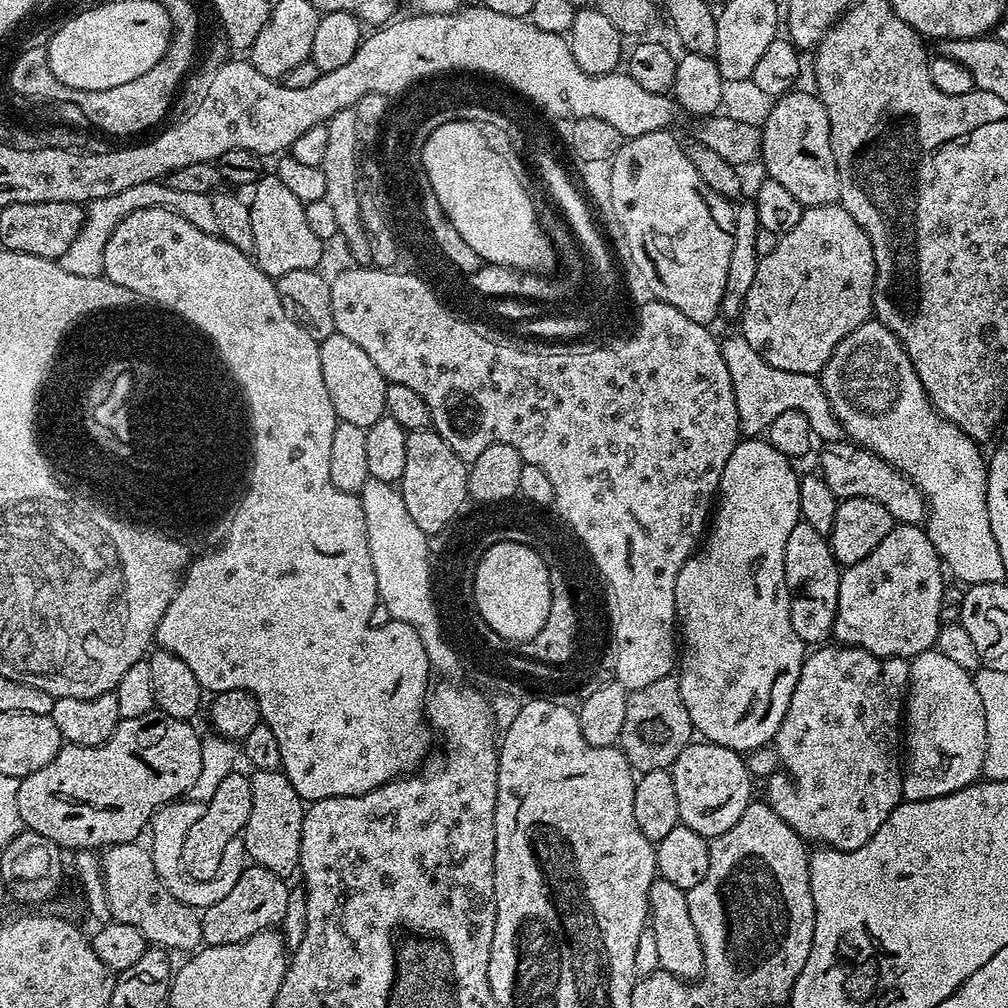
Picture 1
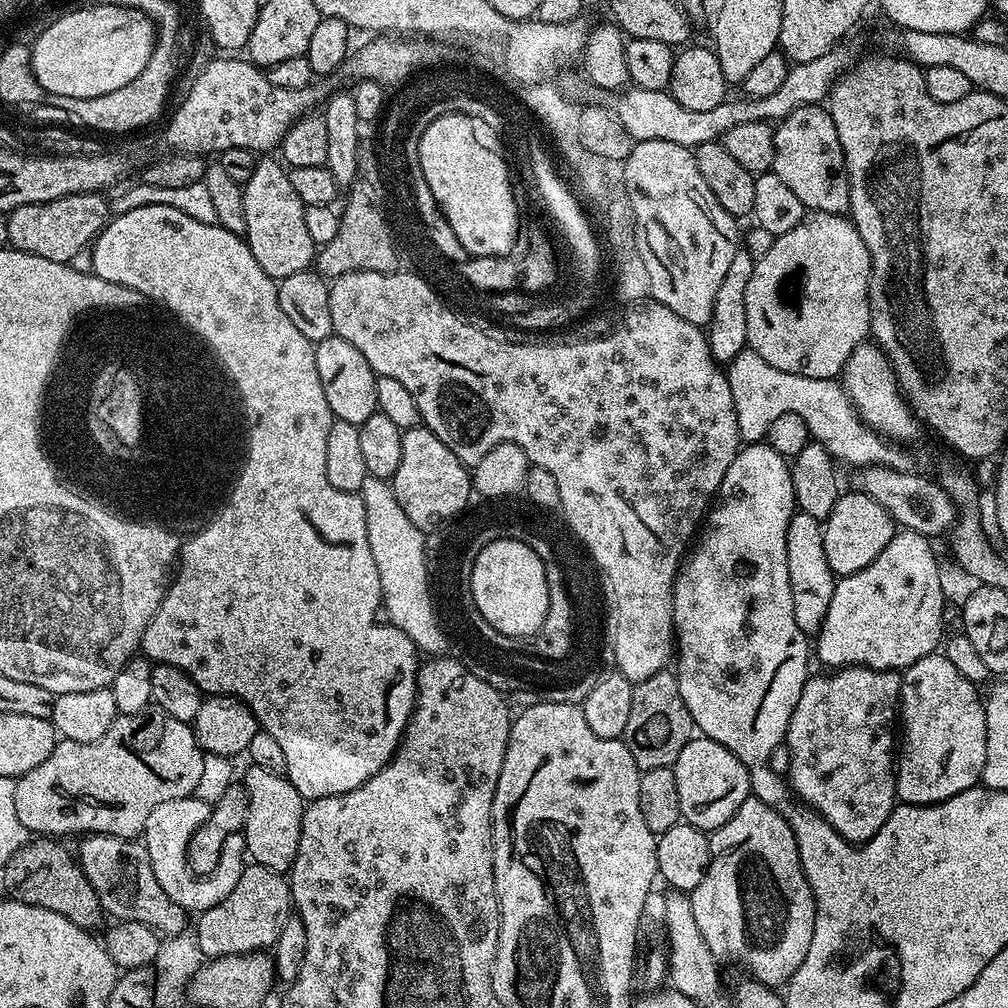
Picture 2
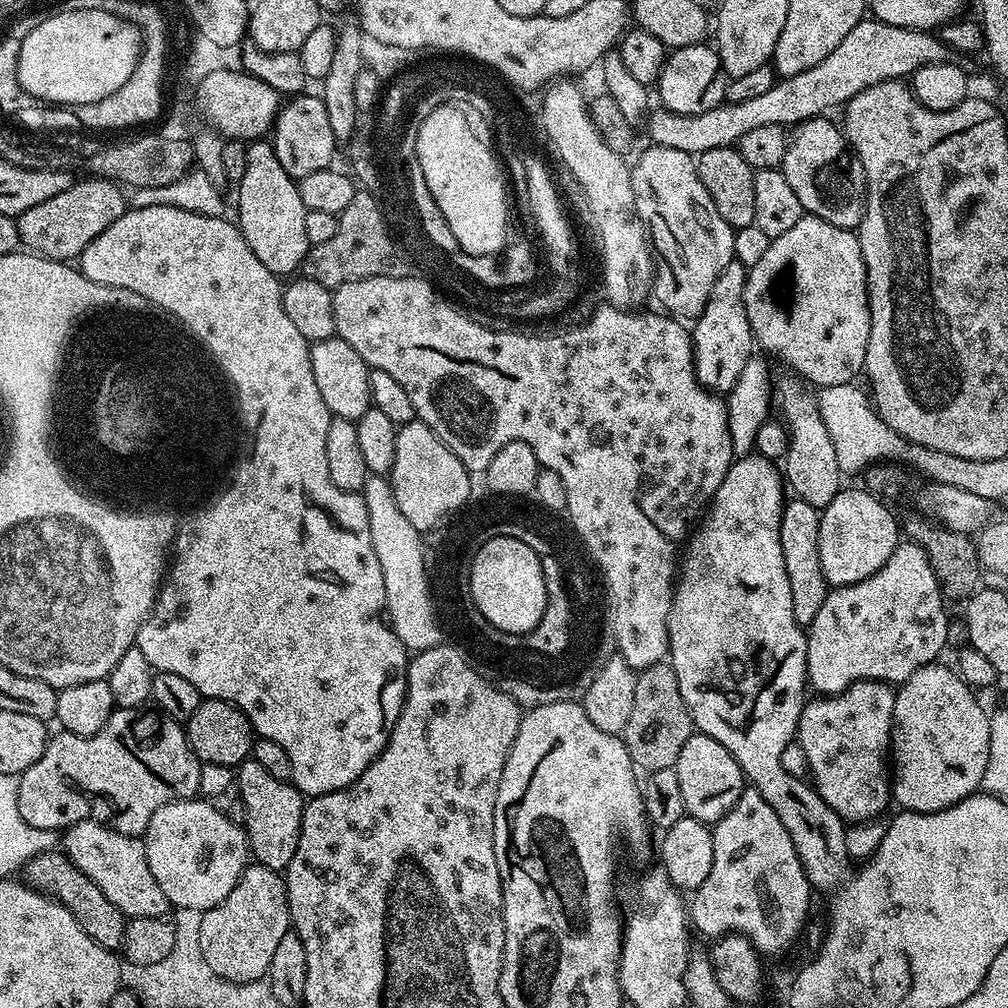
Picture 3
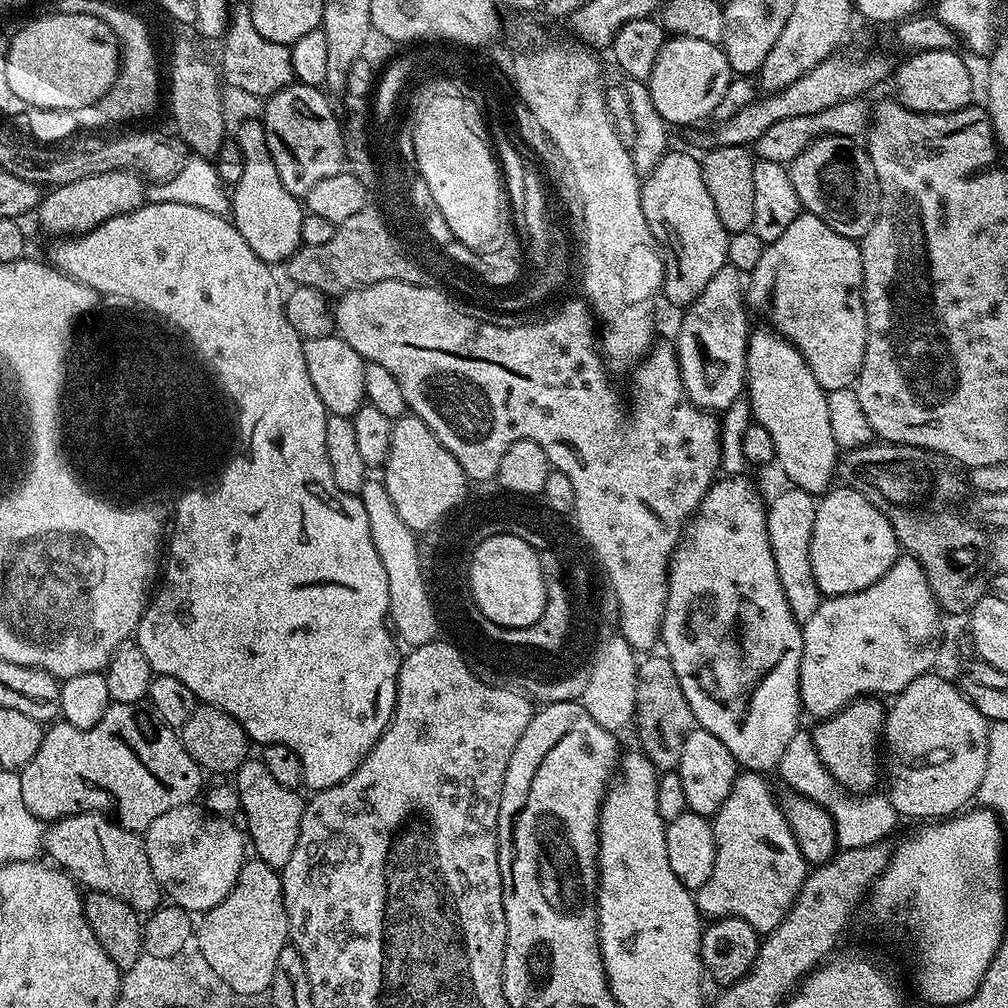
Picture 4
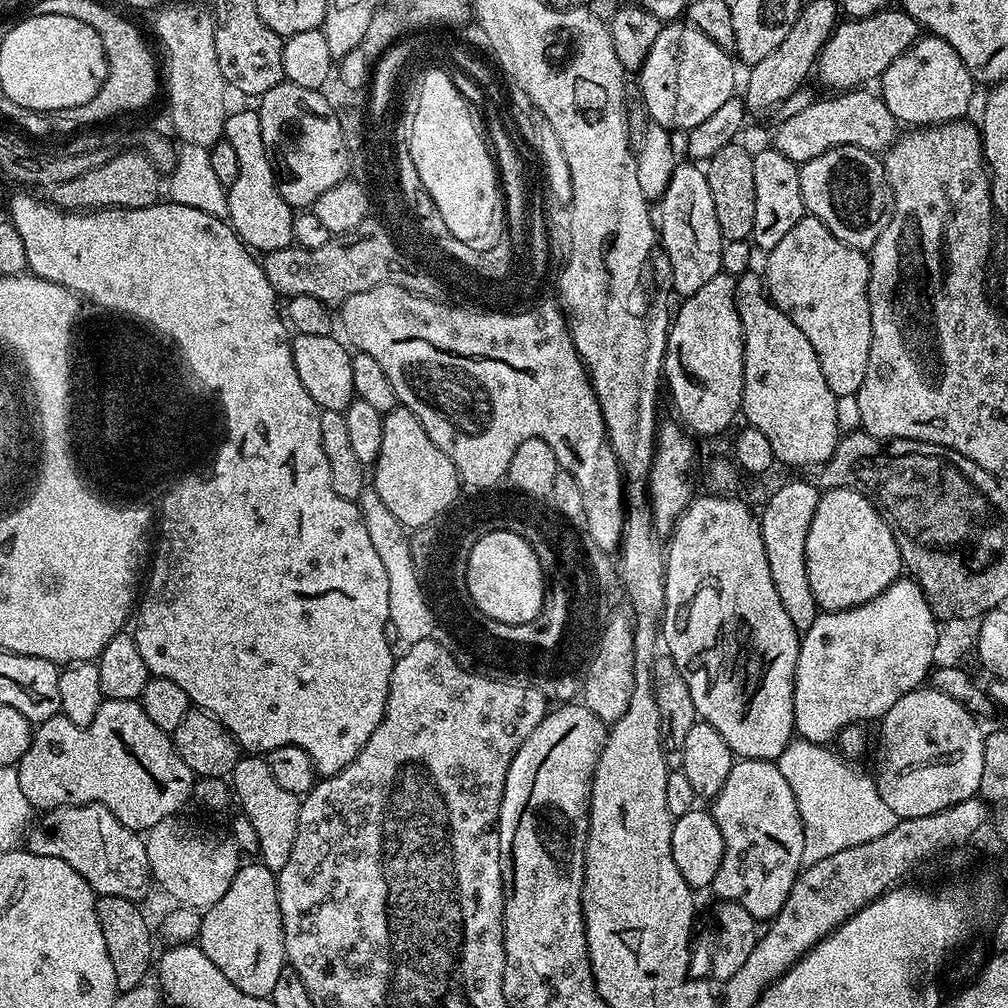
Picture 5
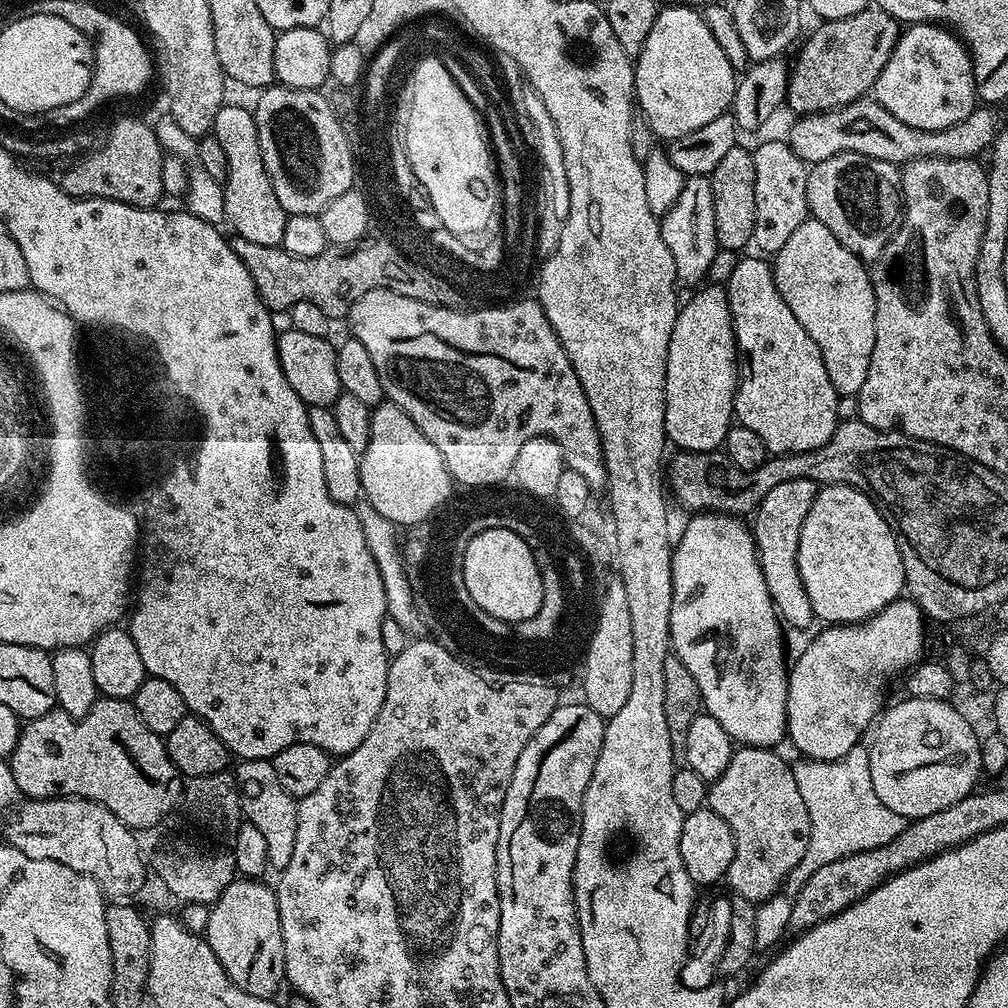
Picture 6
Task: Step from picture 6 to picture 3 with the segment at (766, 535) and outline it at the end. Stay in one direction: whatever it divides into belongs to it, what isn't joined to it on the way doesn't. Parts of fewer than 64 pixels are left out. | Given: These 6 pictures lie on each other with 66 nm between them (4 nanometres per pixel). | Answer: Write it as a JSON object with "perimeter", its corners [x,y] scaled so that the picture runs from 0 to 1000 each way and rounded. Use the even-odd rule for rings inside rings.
{"perimeter":[[[786,494],[779,499],[774,519],[776,534],[776,558],[780,558],[780,569],[784,573],[784,593],[788,597],[788,613],[801,621],[808,617],[815,597],[819,597],[823,580],[815,569],[815,558],[812,558],[812,526],[814,505],[804,502],[804,498]]]}

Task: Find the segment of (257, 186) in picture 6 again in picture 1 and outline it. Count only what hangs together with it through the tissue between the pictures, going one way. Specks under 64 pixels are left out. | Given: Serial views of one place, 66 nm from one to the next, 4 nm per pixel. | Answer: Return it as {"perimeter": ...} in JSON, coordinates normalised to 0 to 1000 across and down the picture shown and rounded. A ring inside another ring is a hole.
{"perimeter":[[[272,173],[259,174],[249,190],[250,198],[246,202],[252,227],[252,248],[249,253],[256,265],[271,276],[288,272],[288,268],[316,267],[323,242],[308,229],[302,201],[292,196],[288,188]]]}

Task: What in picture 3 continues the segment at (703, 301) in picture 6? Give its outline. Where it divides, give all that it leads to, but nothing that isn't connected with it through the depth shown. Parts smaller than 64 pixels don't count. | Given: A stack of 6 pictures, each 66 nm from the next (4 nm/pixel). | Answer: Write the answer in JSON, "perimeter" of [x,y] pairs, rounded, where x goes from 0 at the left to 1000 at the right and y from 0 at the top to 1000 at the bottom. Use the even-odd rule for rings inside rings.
{"perimeter":[[[726,257],[720,268],[712,272],[712,280],[708,280],[696,312],[690,314],[685,325],[690,374],[704,389],[720,391],[724,388],[728,379],[732,379],[732,371],[736,371],[736,363],[740,363],[740,359],[748,353],[748,338],[738,303],[741,275],[742,267],[736,264],[736,260]]]}

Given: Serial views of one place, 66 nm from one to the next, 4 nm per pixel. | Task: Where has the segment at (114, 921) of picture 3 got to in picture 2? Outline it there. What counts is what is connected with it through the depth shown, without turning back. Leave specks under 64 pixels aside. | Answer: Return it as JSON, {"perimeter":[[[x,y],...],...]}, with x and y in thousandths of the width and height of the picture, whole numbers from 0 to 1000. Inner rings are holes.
{"perimeter":[[[32,831],[10,851],[10,855],[2,858],[4,865],[4,881],[9,890],[21,893],[30,899],[42,899],[46,903],[54,903],[54,907],[62,907],[62,911],[69,911],[73,919],[95,922],[103,912],[96,884],[93,883],[85,867],[79,862],[78,852],[63,841],[56,831]]]}

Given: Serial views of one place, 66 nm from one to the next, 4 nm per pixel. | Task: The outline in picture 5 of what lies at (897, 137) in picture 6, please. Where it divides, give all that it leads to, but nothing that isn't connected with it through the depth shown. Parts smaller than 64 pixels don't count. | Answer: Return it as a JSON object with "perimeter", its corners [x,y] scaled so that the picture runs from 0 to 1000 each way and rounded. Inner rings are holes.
{"perimeter":[[[854,85],[848,89],[822,94],[822,99],[807,98],[800,109],[792,109],[792,113],[779,115],[773,120],[775,123],[764,139],[765,146],[770,147],[772,153],[784,157],[784,161],[791,165],[831,145],[851,145],[860,151],[876,152],[889,139],[891,120],[887,113],[883,113],[877,98],[868,90],[860,91],[861,89]]]}

